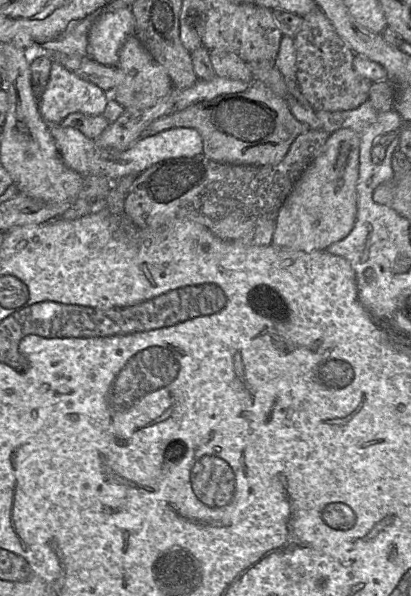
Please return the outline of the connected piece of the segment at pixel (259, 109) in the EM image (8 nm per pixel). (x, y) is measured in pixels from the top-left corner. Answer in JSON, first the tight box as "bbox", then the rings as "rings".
{"bbox":[143,79,311,166],"rings":[[[257,79],[245,91],[222,94],[163,115],[147,127],[143,136],[178,127],[197,130],[202,138],[202,153],[214,161],[258,166],[279,163],[296,137],[311,129],[292,114],[285,99]]]}

